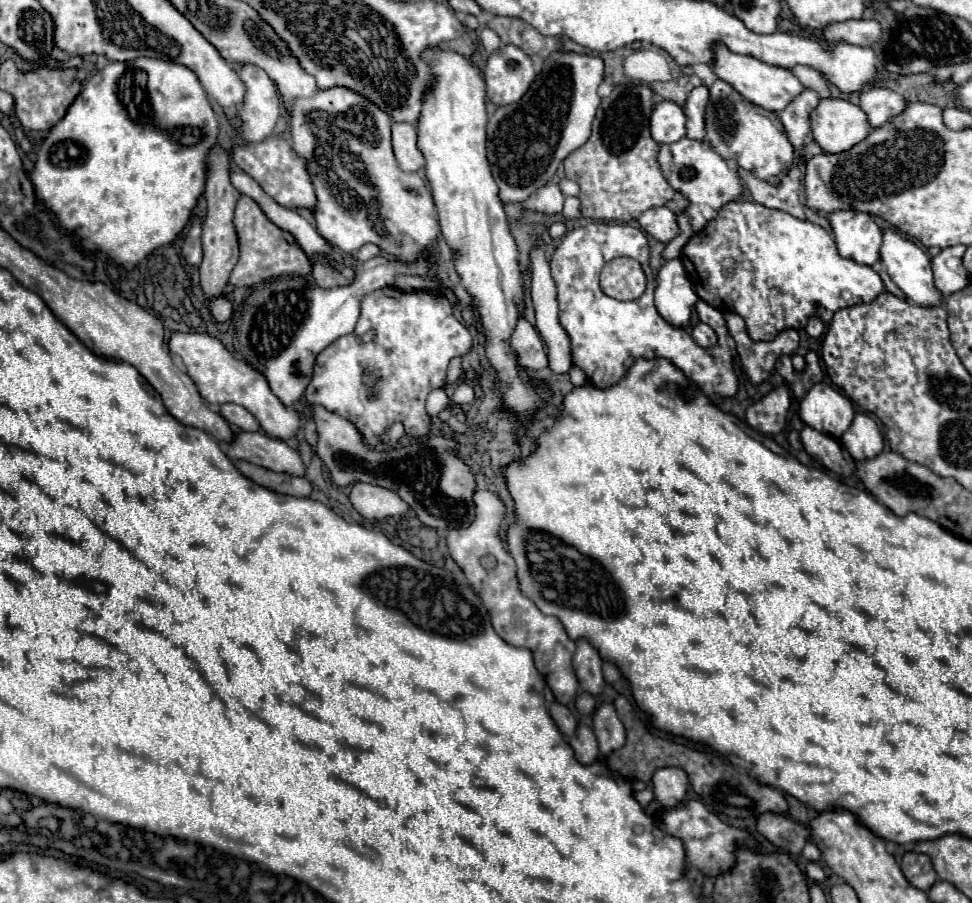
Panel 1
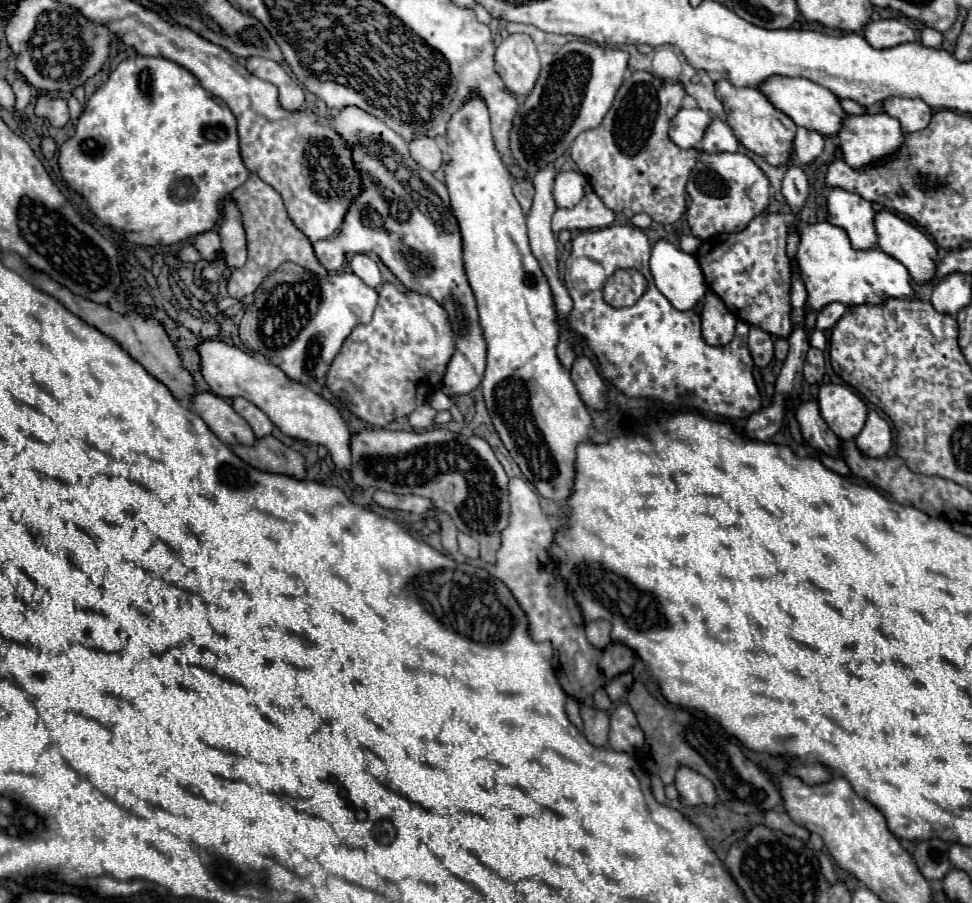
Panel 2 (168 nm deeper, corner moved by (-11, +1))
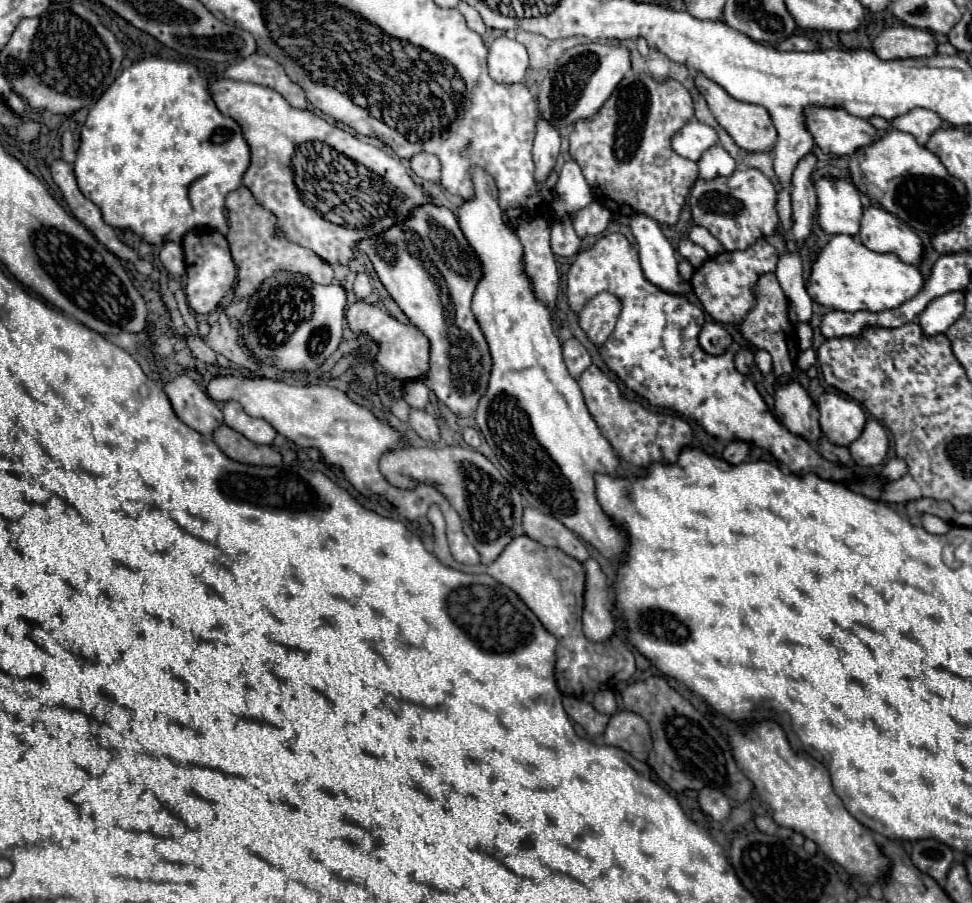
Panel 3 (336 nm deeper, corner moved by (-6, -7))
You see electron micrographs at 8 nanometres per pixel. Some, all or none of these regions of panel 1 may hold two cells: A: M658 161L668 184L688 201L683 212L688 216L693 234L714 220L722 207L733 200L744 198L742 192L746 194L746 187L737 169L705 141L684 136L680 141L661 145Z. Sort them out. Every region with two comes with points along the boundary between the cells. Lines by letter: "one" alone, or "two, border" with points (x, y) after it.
A: one

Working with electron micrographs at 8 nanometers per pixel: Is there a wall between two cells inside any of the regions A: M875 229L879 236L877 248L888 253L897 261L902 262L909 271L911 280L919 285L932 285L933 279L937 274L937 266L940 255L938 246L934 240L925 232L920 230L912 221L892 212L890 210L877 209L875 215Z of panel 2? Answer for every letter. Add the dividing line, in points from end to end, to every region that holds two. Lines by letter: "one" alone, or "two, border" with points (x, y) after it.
A: one

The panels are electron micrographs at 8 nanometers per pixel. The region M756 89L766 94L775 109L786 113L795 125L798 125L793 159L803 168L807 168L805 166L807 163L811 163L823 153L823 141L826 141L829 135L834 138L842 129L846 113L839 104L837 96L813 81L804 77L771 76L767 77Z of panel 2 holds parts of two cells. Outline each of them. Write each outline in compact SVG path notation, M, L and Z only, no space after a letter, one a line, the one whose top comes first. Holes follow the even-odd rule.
M771 76L767 77L756 89L766 94L775 109L786 113L798 128L815 130L825 138L834 138L845 121L846 113L839 104L837 96L829 89L823 88L804 77Z
M798 128L794 140L793 159L800 164L801 167L807 168L805 165L811 163L813 159L817 159L823 153L823 141L826 138L822 133L815 130Z

